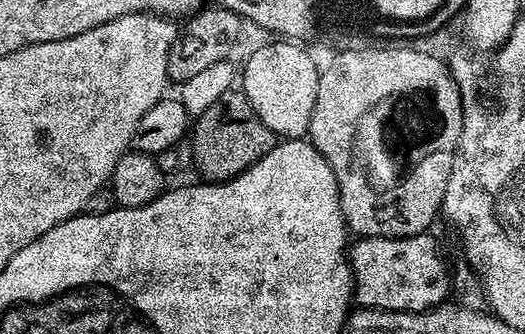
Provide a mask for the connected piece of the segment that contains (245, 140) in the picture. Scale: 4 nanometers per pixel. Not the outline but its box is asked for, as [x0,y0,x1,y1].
[190,90,278,182]

